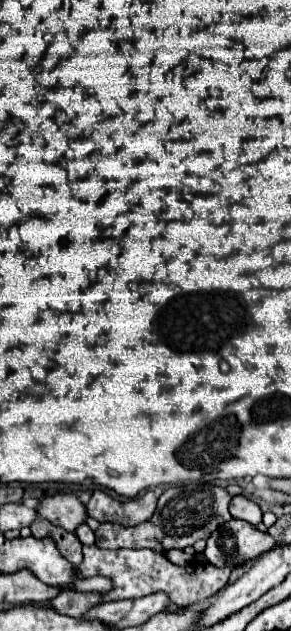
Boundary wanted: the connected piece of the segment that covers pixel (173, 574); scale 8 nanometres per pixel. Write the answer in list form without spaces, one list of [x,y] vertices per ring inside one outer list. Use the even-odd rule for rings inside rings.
[[[96,545],[84,547],[84,561],[80,563],[80,575],[82,577],[94,577],[94,575],[104,575],[114,581],[112,591],[104,595],[104,601],[112,599],[130,599],[130,597],[142,597],[150,595],[156,591],[168,593],[170,601],[176,603],[178,607],[190,607],[196,605],[220,589],[226,587],[228,577],[230,577],[228,567],[220,569],[216,565],[208,563],[198,563],[192,565],[192,573],[188,569],[182,569],[166,559],[164,553],[156,553],[152,549],[118,549],[118,551],[104,551]]]

